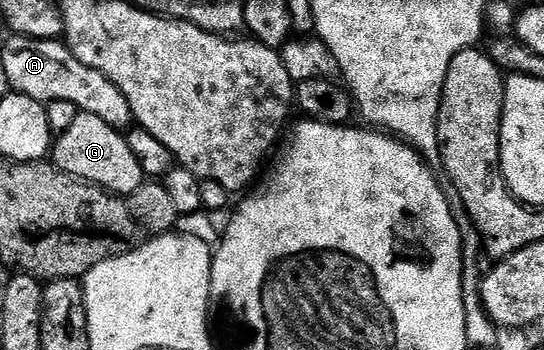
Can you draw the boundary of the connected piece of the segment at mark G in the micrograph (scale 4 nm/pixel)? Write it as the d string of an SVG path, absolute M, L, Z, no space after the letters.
M79 113L73 125L61 135L55 136L50 159L59 171L65 171L75 179L82 179L93 187L102 187L117 196L126 197L146 182L138 158L130 151L127 138L117 128L106 125L102 117Z

